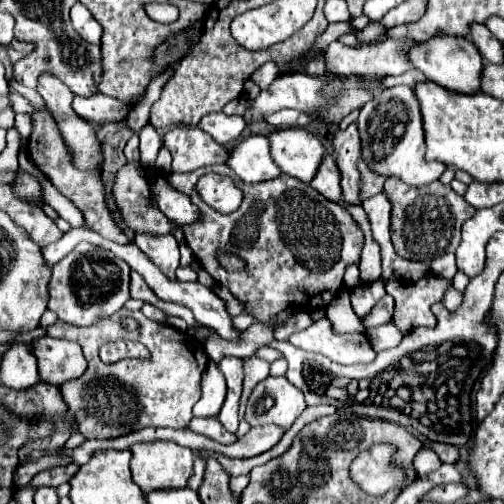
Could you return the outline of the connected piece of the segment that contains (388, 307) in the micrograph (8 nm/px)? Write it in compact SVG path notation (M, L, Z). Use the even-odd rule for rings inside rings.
M383 296L383 298L375 304L375 308L373 308L367 316L361 318L361 322L363 322L365 328L381 326L381 324L391 322L391 314L393 314L393 300L391 300L391 296Z

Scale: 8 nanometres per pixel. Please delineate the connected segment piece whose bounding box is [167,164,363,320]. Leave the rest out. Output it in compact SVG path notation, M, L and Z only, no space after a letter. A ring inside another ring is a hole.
M225 164L205 166L187 173L173 172L167 177L179 192L189 194L191 202L201 212L195 224L187 224L181 228L185 242L191 246L201 266L215 278L217 284L227 286L233 296L249 302L247 310L253 312L257 320L269 320L273 314L285 310L287 304L307 312L325 308L341 290L345 268L349 264L359 264L359 256L363 250L363 232L359 224L349 218L341 204L329 202L309 184L303 184L301 180L295 180L287 174L279 174L277 178L259 184L245 184L243 180L239 180L243 202L239 210L223 216L219 212L213 212L195 192L195 180L215 170L221 170L221 174L229 174L233 180L237 180L237 176ZM327 222L341 228L341 236L337 236L339 240L333 240L331 236L329 240L321 242L307 236L315 224L325 226ZM215 250L233 250L247 260L247 270L237 274L225 272L215 262Z

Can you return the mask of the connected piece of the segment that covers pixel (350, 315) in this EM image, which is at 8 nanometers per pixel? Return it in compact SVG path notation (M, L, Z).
M347 290L339 292L339 296L327 306L327 318L331 318L331 324L335 324L337 332L355 332L361 328L361 322L351 308Z

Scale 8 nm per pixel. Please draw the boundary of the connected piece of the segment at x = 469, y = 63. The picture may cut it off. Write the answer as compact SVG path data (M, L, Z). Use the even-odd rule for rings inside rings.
M435 36L435 40L415 42L409 48L407 58L413 68L425 74L427 80L435 80L439 86L447 90L461 92L461 94L473 94L481 88L479 78L481 78L483 58L479 56L479 50L469 40L463 40L463 36Z

